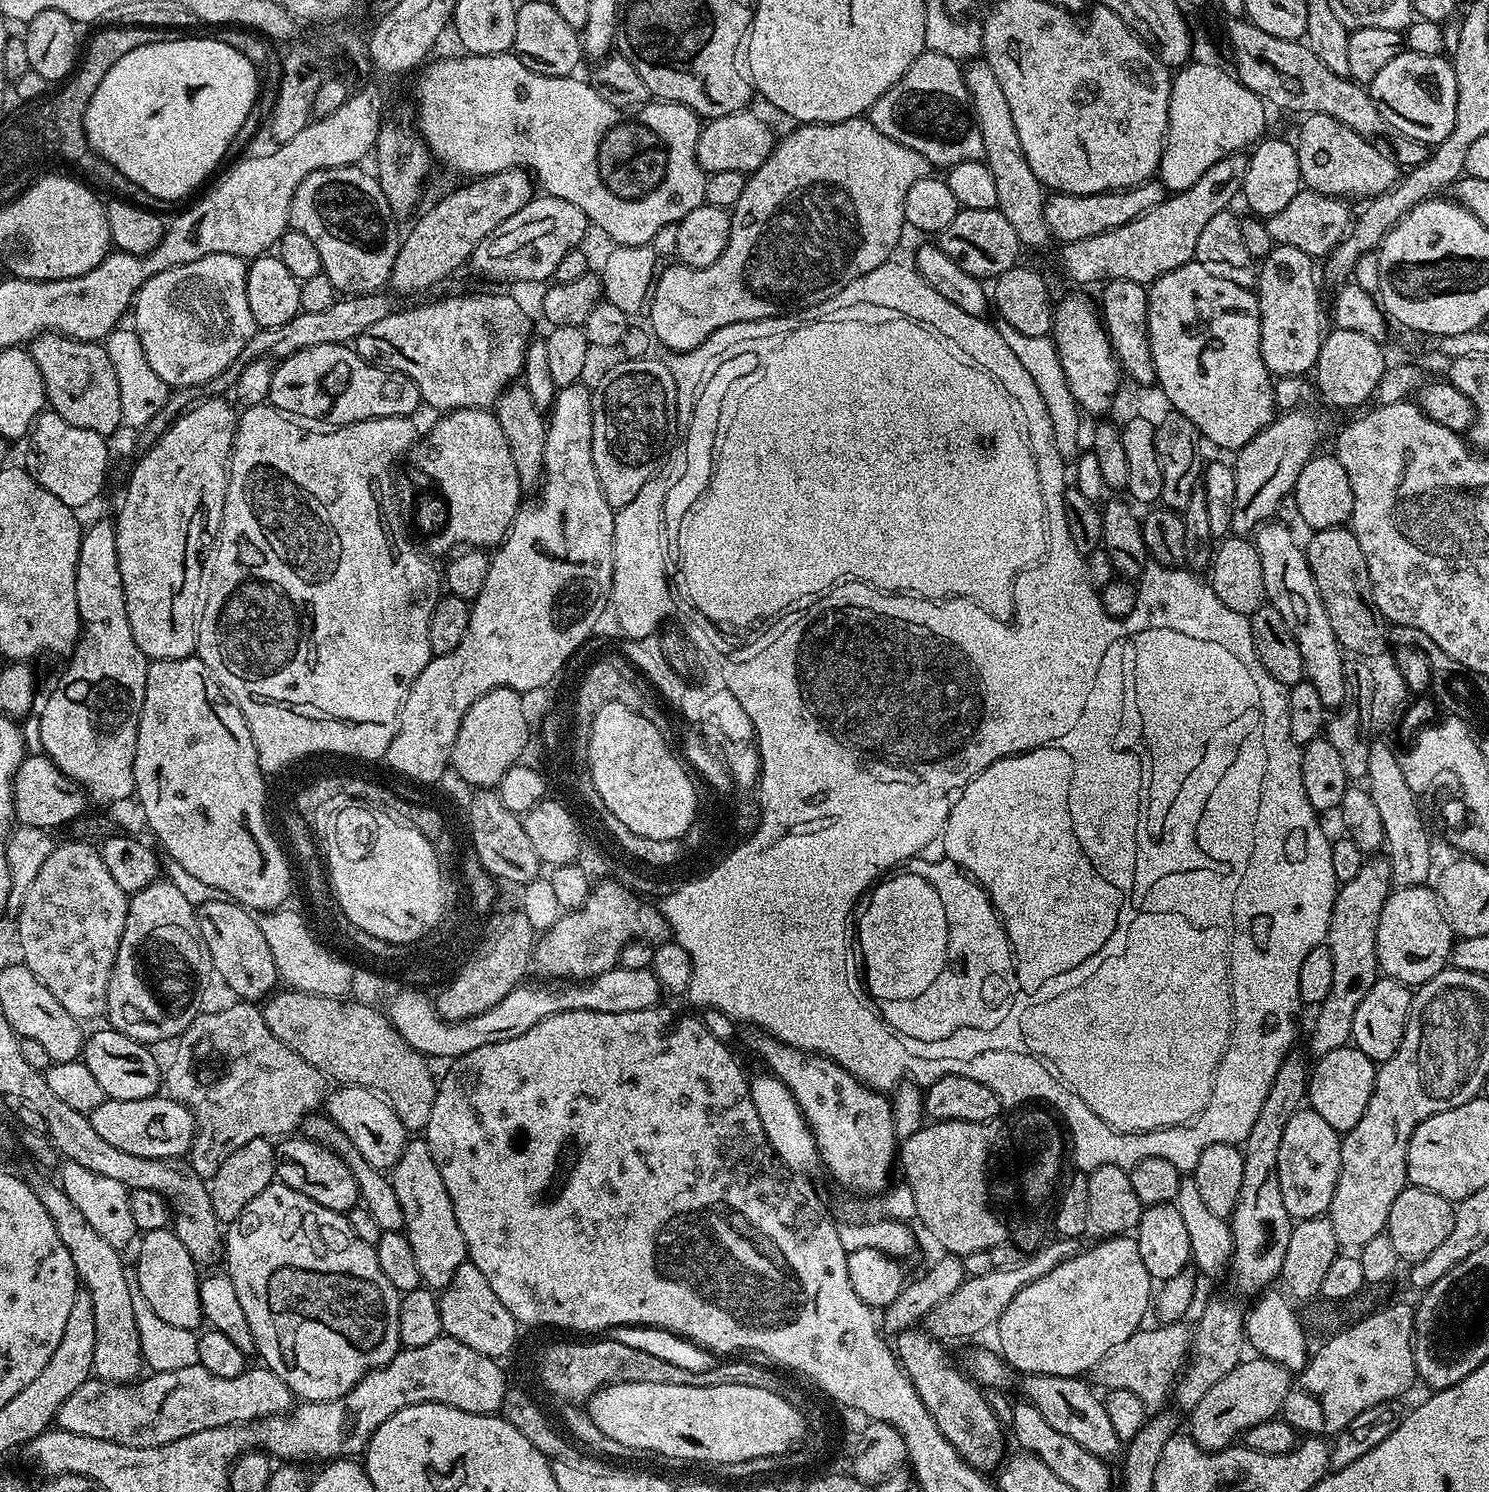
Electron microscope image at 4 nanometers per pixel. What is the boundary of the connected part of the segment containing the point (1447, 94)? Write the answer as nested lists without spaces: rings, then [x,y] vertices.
[[[1399,52],[1378,74],[1374,74],[1370,85],[1372,100],[1378,106],[1382,118],[1390,122],[1402,134],[1435,146],[1441,144],[1454,130],[1454,109],[1458,106],[1458,86],[1454,78],[1451,59],[1430,54]]]

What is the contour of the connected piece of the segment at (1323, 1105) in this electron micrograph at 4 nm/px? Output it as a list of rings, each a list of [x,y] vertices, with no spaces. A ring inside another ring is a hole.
[[[1355,1046],[1330,1050],[1330,1054],[1319,1057],[1311,1065],[1308,1077],[1307,1103],[1311,1111],[1318,1113],[1329,1126],[1341,1134],[1354,1130],[1366,1106],[1370,1106],[1370,1094],[1374,1094],[1377,1061],[1366,1058]]]

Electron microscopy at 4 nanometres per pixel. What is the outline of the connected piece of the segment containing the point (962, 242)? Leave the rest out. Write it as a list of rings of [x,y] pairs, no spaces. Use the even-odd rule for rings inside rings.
[[[997,207],[986,210],[961,208],[958,214],[954,214],[954,222],[950,222],[950,226],[938,233],[938,243],[943,252],[950,254],[950,258],[954,258],[954,262],[966,270],[966,274],[981,278],[995,278],[1006,270],[1017,267],[1019,260],[1016,259],[1022,253],[1018,234],[1014,234],[1014,226],[1006,222]]]

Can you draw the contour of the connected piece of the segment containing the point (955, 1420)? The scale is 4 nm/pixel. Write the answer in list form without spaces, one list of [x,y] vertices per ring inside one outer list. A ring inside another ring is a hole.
[[[907,1328],[894,1340],[894,1351],[904,1367],[904,1371],[918,1390],[922,1402],[930,1410],[938,1430],[958,1450],[958,1454],[971,1468],[985,1474],[1001,1467],[1005,1459],[1005,1429],[995,1417],[994,1411],[987,1405],[981,1385],[973,1382],[959,1367],[952,1365],[948,1352],[941,1341],[923,1330]]]

